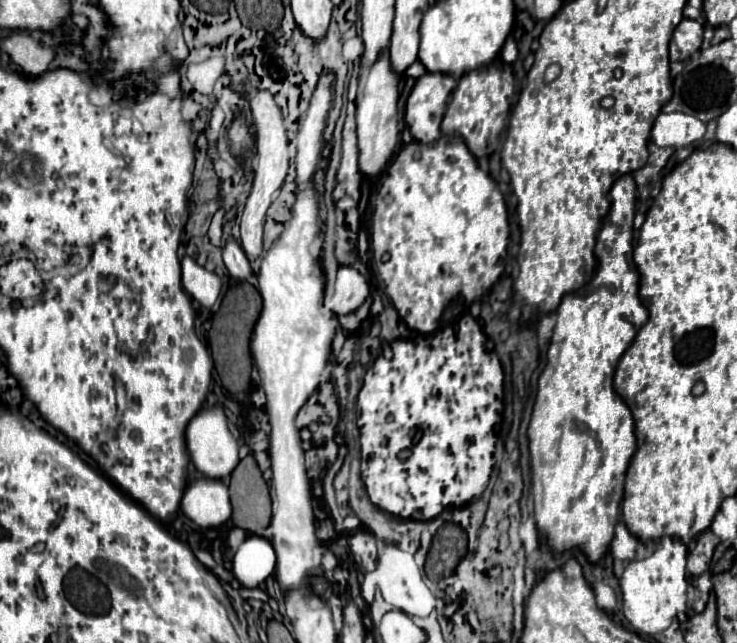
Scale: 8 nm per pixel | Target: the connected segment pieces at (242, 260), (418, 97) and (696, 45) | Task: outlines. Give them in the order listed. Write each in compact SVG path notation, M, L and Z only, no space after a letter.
M228 237L222 257L224 257L224 263L226 263L226 267L234 279L248 279L252 275L250 261L234 237Z
M426 71L416 79L406 101L406 123L408 127L410 125L413 139L419 143L438 139L450 91L454 91L454 77L446 73Z
M682 19L674 29L674 35L669 44L670 62L684 61L696 53L702 45L702 23L694 19Z

